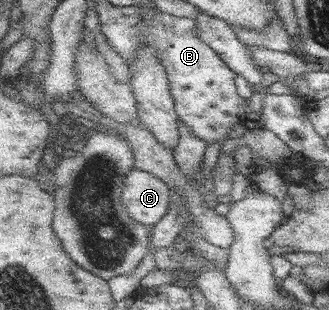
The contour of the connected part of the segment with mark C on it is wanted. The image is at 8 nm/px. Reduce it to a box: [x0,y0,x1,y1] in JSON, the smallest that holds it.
[123,167,171,229]

